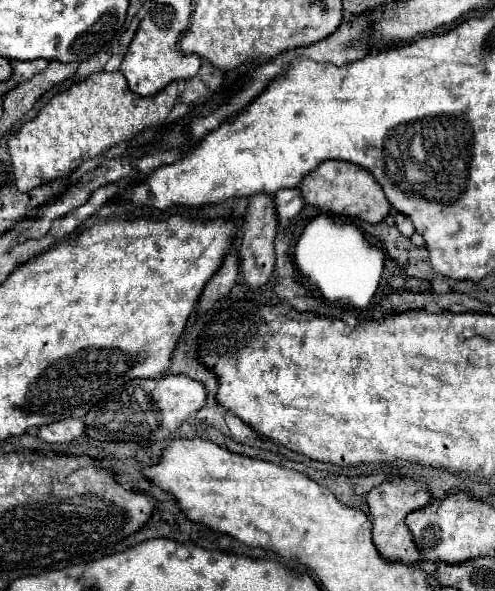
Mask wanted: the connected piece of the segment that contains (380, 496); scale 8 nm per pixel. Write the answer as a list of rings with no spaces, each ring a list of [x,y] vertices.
[[[409,479],[383,483],[383,485],[379,485],[379,487],[375,487],[367,493],[367,505],[369,505],[371,519],[373,519],[373,543],[375,543],[379,555],[383,559],[405,561],[405,563],[411,563],[411,559],[417,559],[417,547],[413,545],[411,533],[405,525],[405,517],[411,511],[417,511],[417,509],[425,507],[429,501],[431,501],[431,497],[429,497],[427,489],[415,485]]]

